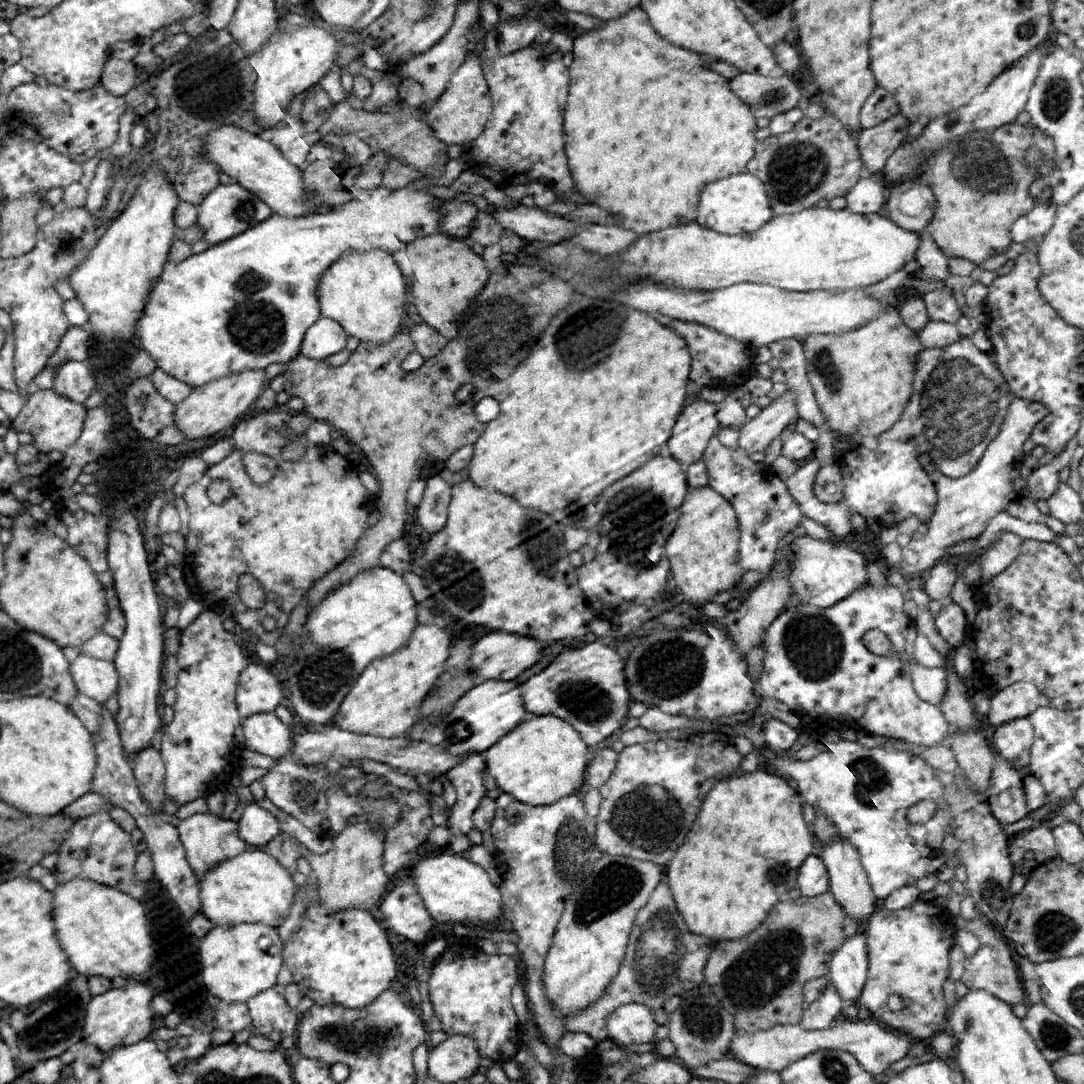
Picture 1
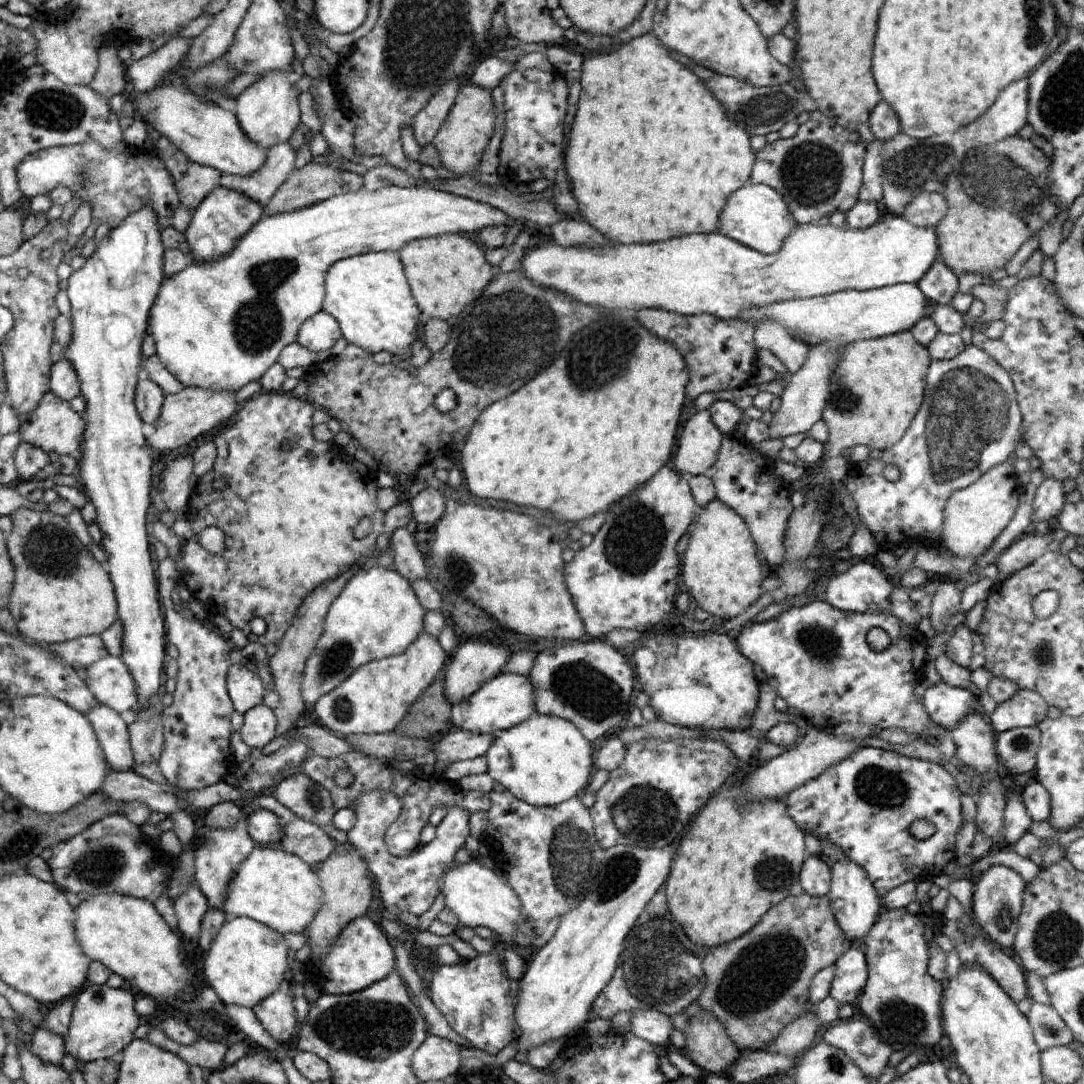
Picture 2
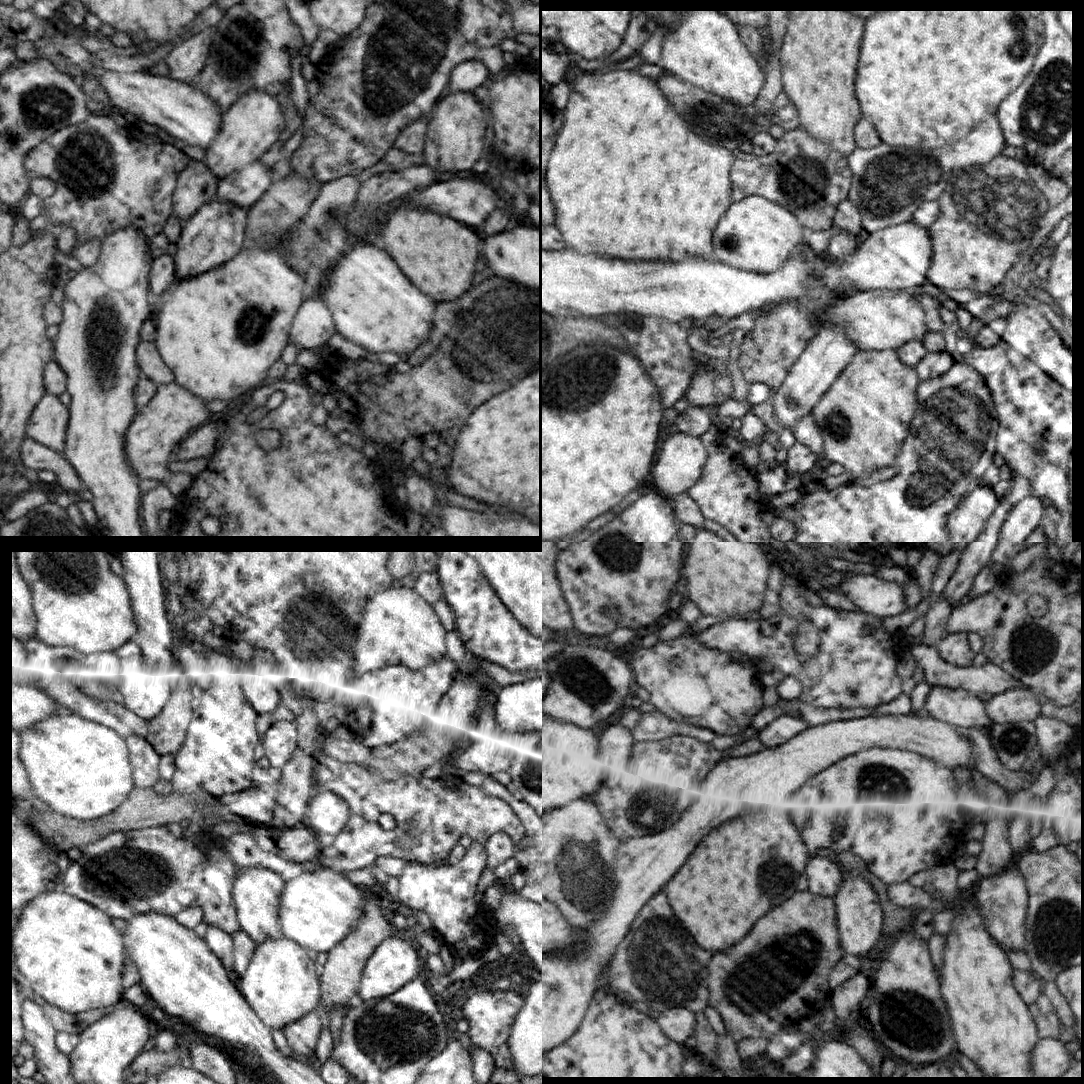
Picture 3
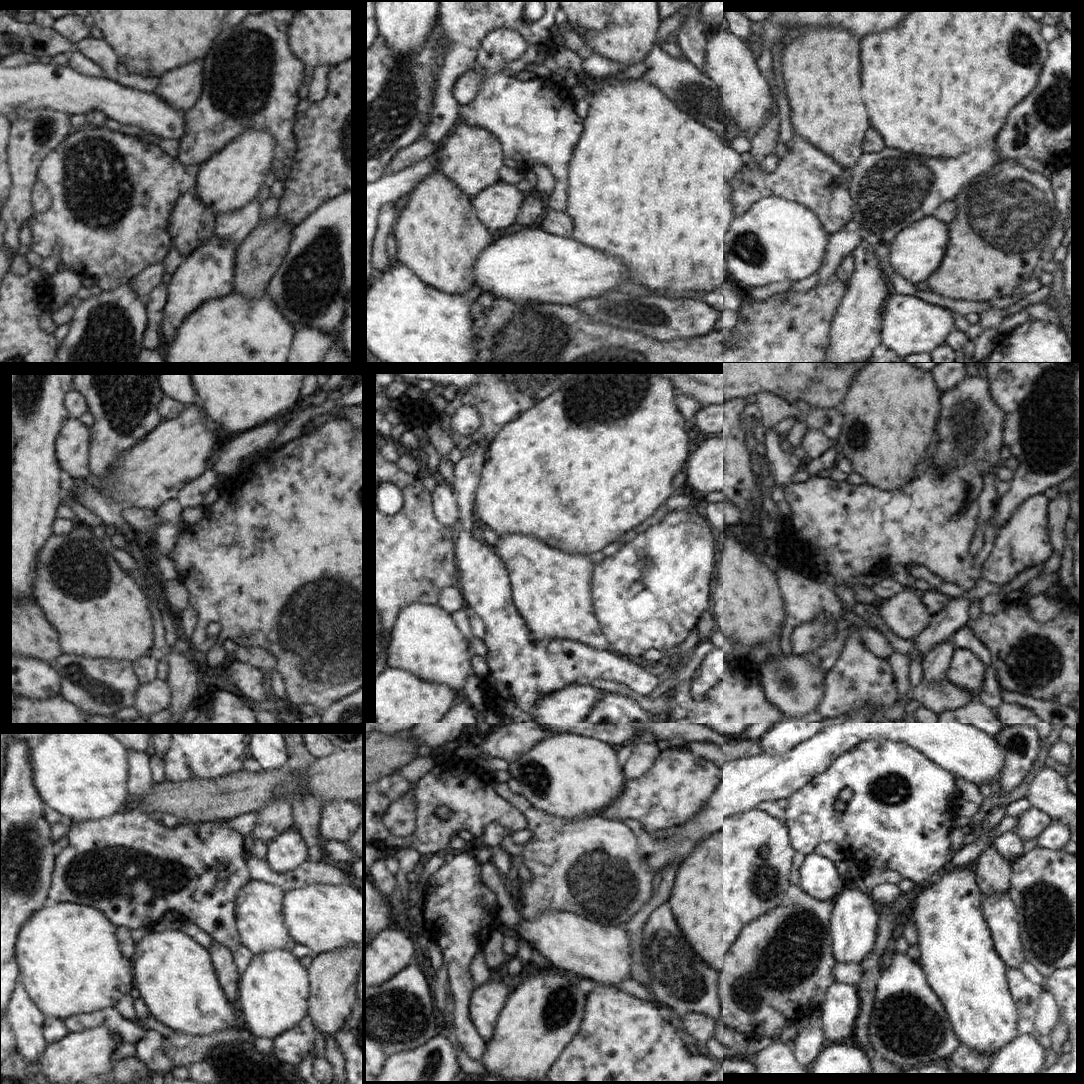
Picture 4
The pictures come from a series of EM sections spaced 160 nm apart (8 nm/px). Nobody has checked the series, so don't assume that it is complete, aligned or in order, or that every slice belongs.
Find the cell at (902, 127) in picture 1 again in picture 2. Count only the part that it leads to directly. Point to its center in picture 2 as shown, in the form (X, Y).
(872, 192)

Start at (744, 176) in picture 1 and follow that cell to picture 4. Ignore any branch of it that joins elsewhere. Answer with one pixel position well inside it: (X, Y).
(777, 240)

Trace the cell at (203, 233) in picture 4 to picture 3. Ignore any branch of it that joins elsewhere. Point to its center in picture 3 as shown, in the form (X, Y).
(195, 189)

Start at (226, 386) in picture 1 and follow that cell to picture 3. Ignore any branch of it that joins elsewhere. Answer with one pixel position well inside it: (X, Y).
(174, 411)

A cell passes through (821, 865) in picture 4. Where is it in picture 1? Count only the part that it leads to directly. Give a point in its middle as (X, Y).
(813, 878)

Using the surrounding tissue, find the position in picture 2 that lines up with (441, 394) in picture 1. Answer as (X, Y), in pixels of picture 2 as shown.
(436, 388)

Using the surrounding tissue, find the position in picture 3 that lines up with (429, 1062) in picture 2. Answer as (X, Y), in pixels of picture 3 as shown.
(446, 1073)

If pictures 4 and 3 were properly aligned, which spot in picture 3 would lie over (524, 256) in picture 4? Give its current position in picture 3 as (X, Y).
(510, 247)

